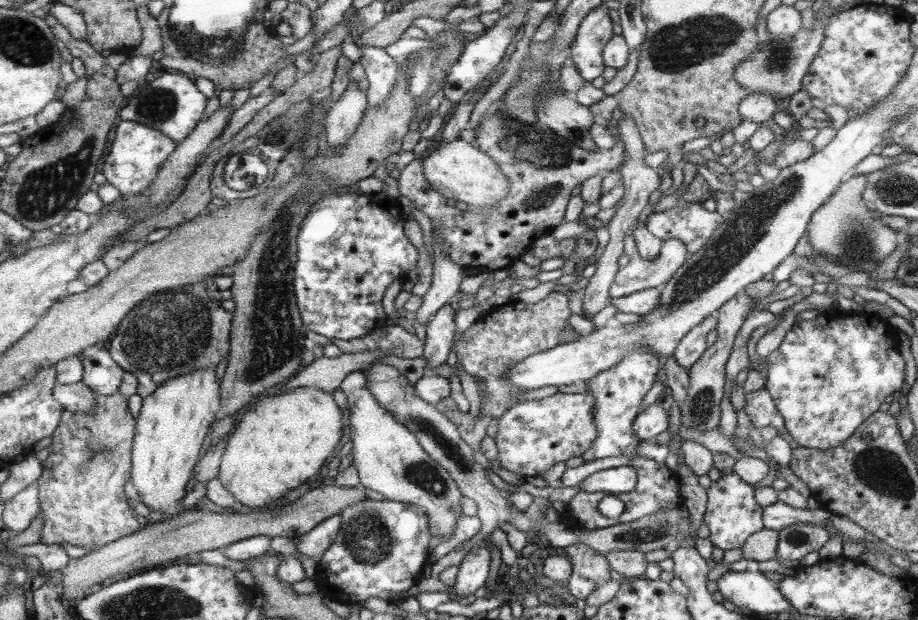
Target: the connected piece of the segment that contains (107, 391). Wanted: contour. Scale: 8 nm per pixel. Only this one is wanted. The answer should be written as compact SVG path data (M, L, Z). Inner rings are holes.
M92 345L84 352L82 382L93 391L108 396L119 390L125 370L120 368L108 349Z

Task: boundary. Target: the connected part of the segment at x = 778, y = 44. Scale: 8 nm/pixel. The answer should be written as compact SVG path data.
M814 18L812 30L801 28L791 37L771 37L767 43L762 43L760 49L744 57L744 61L736 65L735 82L739 83L749 94L763 93L769 95L774 101L791 98L795 93L803 89L803 79L808 72L809 64L818 54L821 44L824 42L825 31L829 20Z

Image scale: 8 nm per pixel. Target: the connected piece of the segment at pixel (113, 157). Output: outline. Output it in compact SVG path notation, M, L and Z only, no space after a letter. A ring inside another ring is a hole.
M123 120L116 126L113 134L111 150L108 153L104 166L101 170L107 182L120 191L121 196L138 194L148 189L152 182L156 181L164 161L168 160L172 152L175 152L176 142L154 127L146 126L144 123Z

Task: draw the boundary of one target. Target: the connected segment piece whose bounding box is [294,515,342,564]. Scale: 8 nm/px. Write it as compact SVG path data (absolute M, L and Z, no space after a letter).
M338 515L327 518L306 534L294 538L298 552L306 554L316 564L323 558L322 554L332 546L342 527L342 518Z

